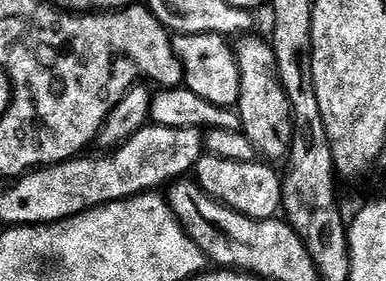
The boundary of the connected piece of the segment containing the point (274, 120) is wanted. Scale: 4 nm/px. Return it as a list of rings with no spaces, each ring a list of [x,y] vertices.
[[[242,35],[233,46],[234,57],[240,71],[240,95],[236,112],[242,122],[240,128],[252,139],[259,154],[267,162],[278,163],[290,151],[290,140],[294,134],[294,123],[290,111],[290,100],[278,78],[278,64],[274,46],[269,40],[261,41],[255,35]]]

